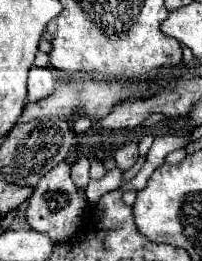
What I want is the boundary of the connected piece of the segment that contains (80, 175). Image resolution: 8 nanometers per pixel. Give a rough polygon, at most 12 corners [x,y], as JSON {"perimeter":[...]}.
{"perimeter":[[81,157],[71,171],[79,189],[87,189],[89,161]]}

